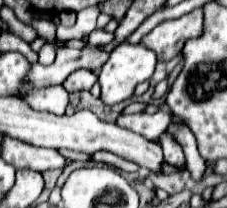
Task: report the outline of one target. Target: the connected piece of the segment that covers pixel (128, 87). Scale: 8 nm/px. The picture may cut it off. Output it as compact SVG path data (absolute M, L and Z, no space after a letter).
M118 44L98 74L98 84L102 86L100 100L104 104L120 104L132 98L134 88L150 80L154 66L156 54L144 44Z

